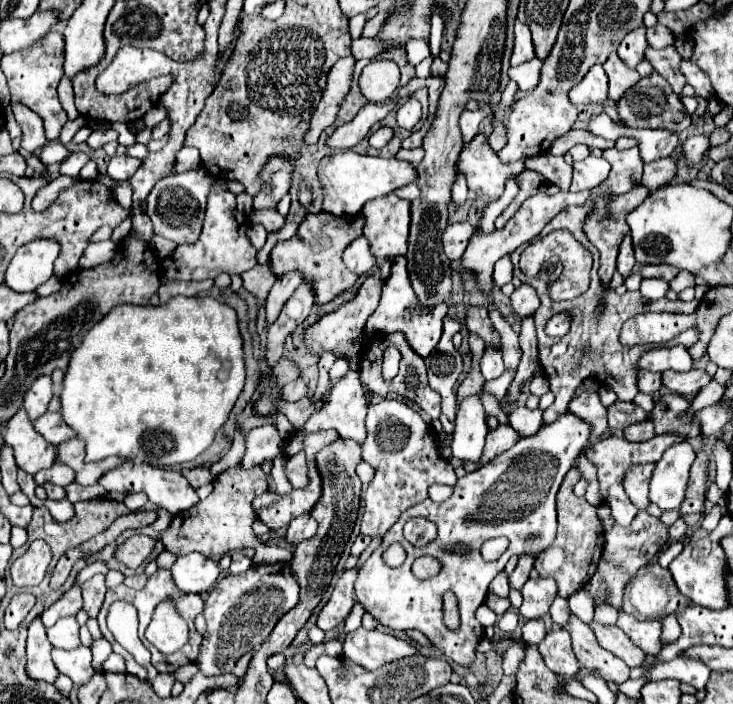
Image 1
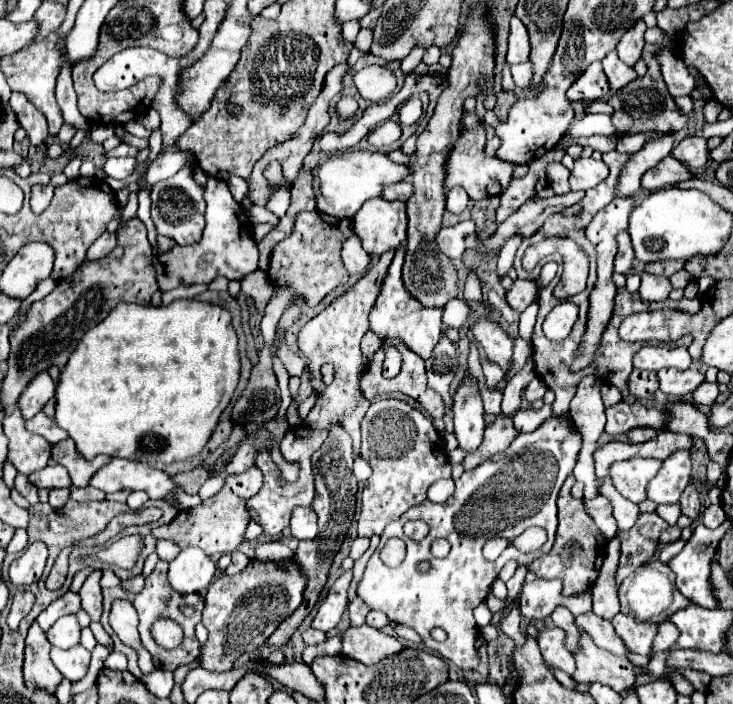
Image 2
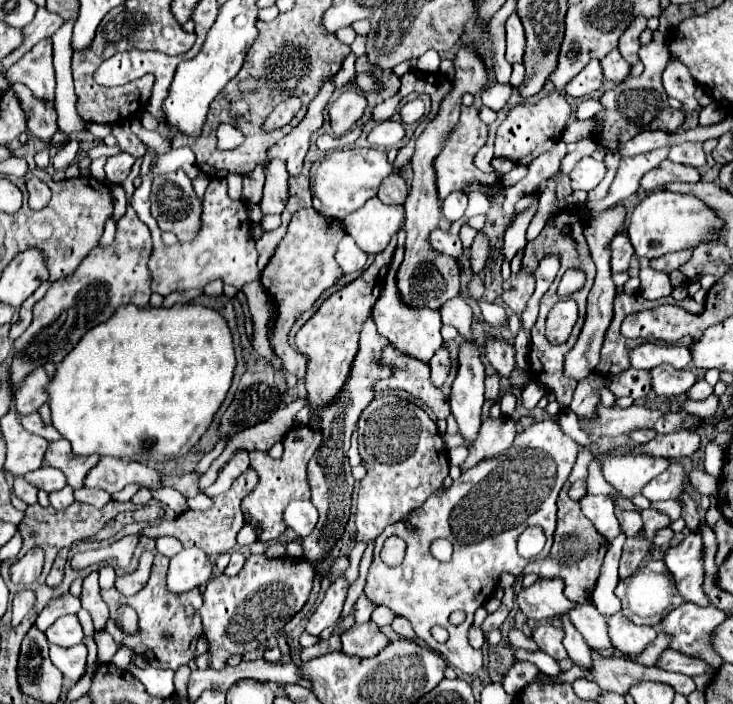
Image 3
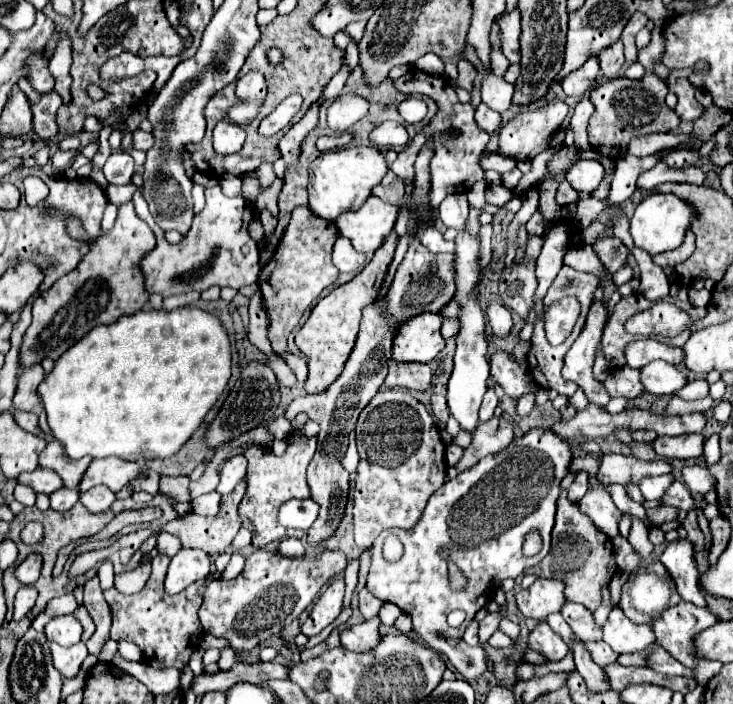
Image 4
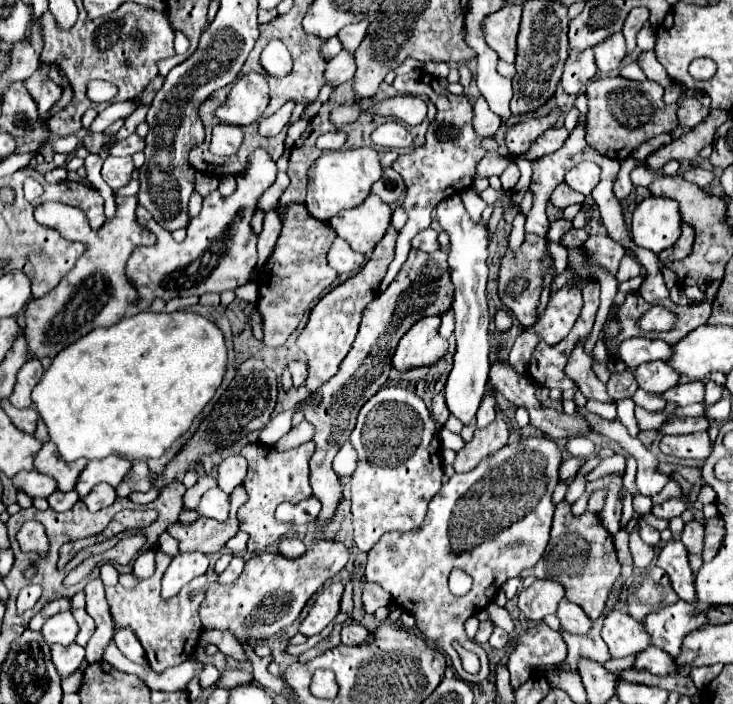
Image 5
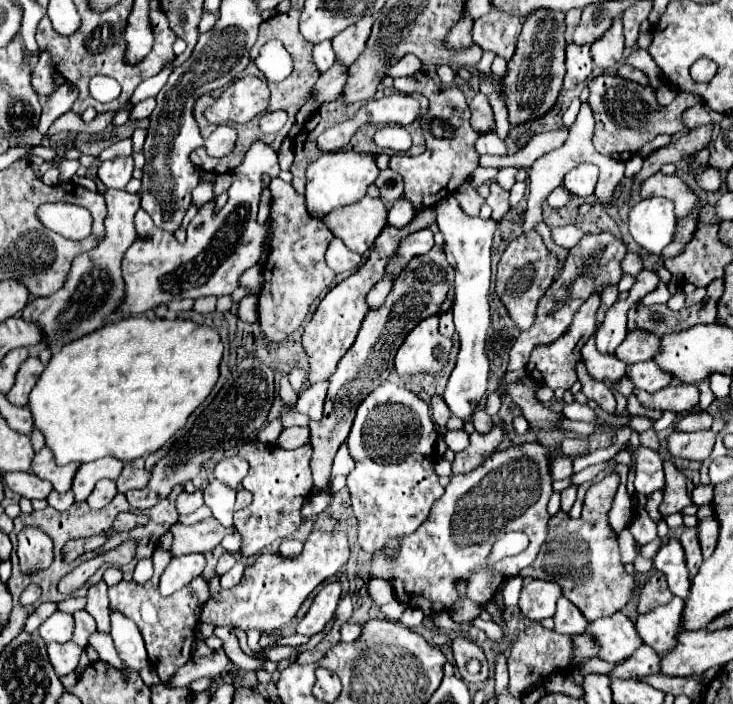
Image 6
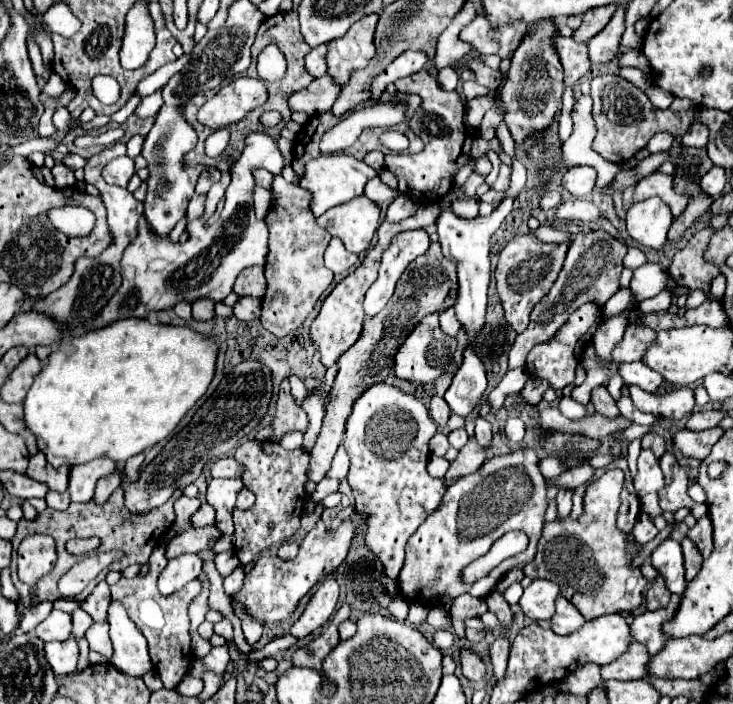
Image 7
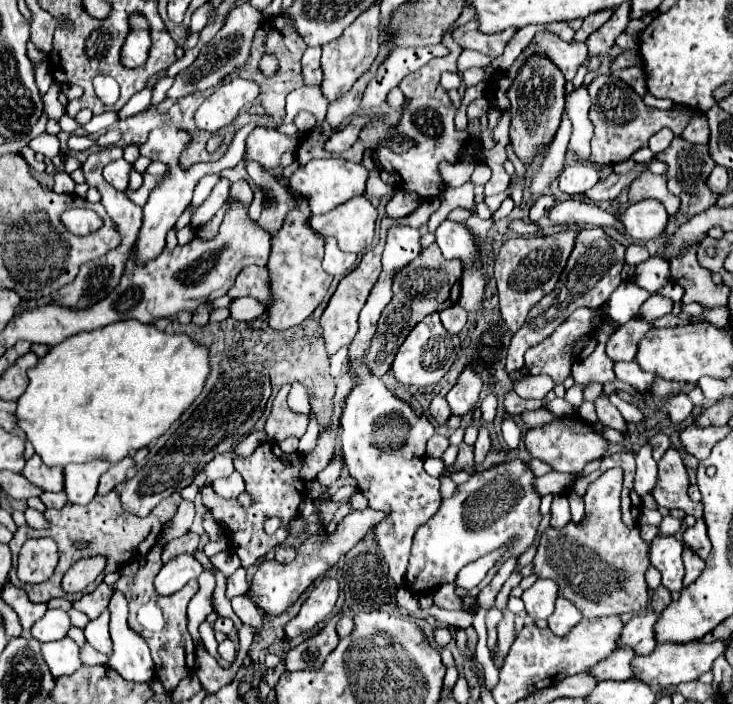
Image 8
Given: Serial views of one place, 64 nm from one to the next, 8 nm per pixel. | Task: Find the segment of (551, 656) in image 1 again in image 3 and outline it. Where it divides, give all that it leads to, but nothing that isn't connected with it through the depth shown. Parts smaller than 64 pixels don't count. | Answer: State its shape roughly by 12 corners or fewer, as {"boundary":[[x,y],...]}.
{"boundary":[[550,624],[532,632],[536,646],[554,660],[567,658],[562,632]]}

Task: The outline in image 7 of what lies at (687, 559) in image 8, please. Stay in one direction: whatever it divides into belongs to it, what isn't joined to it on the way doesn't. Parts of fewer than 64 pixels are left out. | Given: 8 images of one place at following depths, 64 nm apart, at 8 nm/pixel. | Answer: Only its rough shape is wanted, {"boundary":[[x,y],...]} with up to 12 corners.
{"boundary":[[682,540],[686,582],[702,568],[702,554],[692,540]]}

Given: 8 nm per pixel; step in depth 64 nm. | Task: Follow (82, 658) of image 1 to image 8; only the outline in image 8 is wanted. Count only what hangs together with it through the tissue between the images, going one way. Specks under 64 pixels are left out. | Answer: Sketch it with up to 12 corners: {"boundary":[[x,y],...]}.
{"boundary":[[68,636],[42,644],[54,678],[82,666],[78,644]]}

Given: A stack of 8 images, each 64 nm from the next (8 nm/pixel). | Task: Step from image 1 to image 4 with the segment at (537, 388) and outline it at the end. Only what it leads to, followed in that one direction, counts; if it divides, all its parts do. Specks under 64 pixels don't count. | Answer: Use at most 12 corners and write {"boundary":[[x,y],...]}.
{"boundary":[[534,394],[520,398],[516,412],[526,418],[532,412],[536,400]]}

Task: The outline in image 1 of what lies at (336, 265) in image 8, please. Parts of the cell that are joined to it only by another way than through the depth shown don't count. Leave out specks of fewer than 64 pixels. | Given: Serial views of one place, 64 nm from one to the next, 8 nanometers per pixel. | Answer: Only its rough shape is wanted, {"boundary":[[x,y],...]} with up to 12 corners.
{"boundary":[[364,236],[342,254],[346,268],[366,274],[376,266]]}

